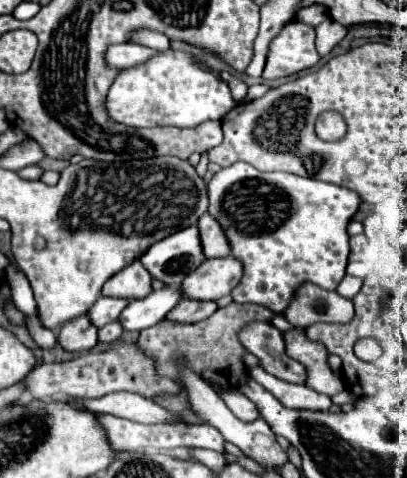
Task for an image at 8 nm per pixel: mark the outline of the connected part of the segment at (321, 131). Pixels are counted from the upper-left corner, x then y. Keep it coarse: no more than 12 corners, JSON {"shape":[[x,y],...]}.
{"shape":[[323,112],[317,120],[321,140],[343,136],[343,118],[337,112]]}

